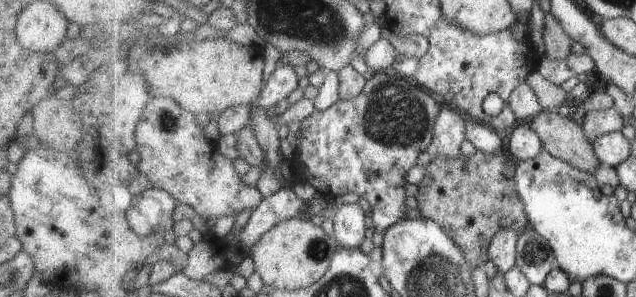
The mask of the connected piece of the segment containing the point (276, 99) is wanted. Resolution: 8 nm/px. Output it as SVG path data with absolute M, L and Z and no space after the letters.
M290 65L278 66L271 73L265 88L250 107L254 107L258 104L268 111L272 105L280 103L280 101L286 99L292 91L298 89L298 79L299 77L296 75L296 71L294 71Z

